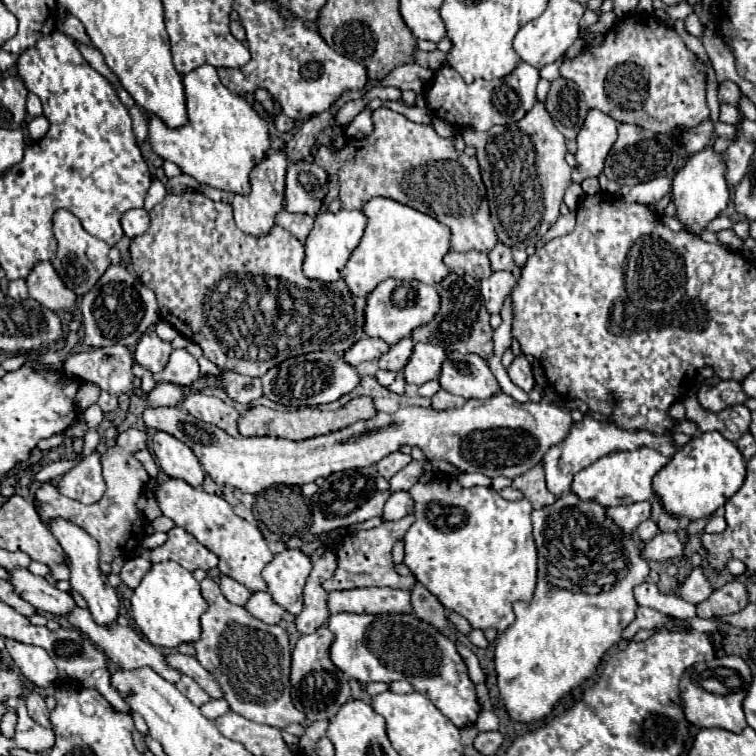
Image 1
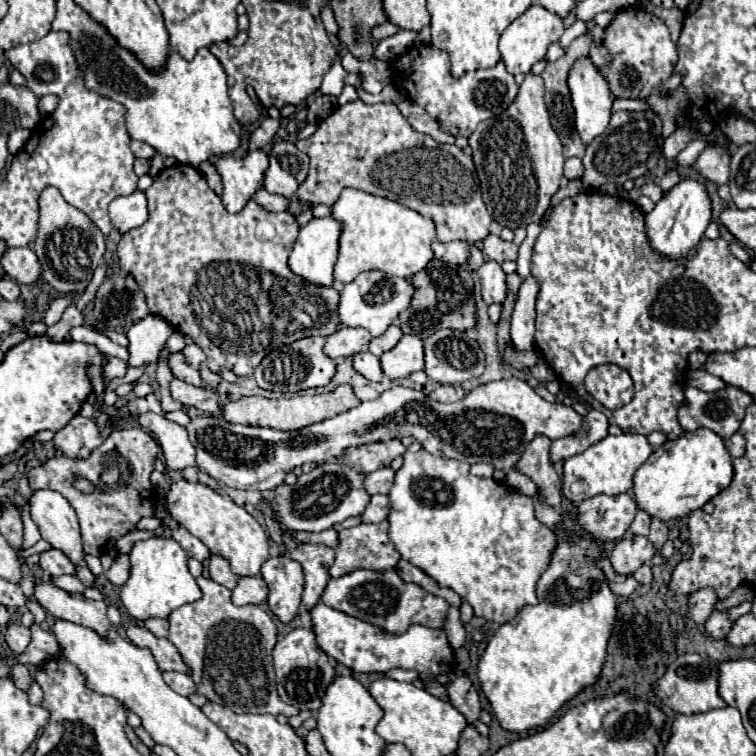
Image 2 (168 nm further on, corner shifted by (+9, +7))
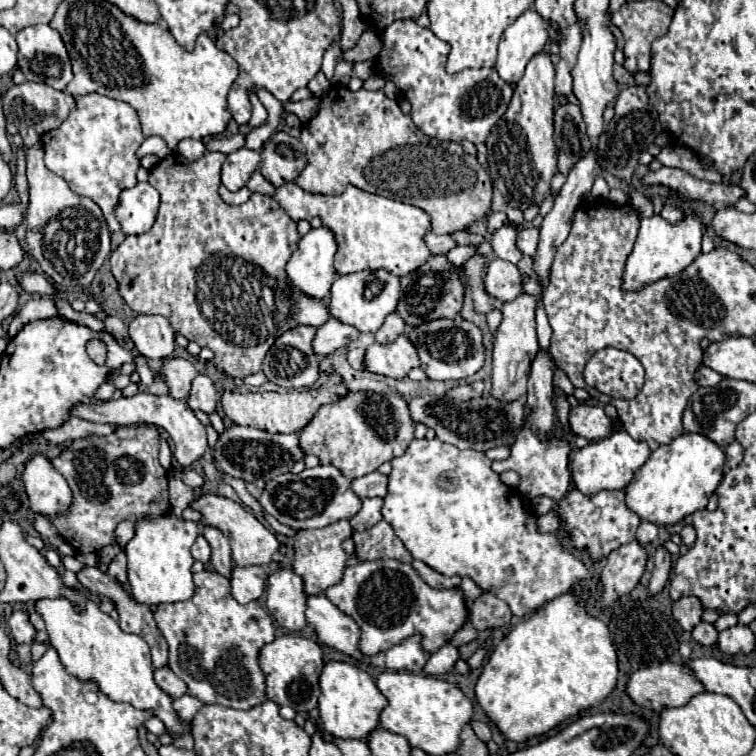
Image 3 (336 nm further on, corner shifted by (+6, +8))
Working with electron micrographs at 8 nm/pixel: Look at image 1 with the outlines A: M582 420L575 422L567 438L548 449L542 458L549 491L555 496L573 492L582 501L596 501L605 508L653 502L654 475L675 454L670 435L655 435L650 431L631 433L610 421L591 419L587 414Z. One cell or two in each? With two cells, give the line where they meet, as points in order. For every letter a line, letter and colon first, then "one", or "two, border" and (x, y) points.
A: two, border (669, 457), (646, 445), (631, 450), (615, 450), (582, 468), (572, 479), (570, 491)

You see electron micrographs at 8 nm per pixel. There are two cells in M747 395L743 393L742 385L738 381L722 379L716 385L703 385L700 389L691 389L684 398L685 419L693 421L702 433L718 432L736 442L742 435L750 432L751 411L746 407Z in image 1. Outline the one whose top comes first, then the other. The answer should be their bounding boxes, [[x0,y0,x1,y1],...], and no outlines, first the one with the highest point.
[[698,379,747,413],[684,389,751,442]]

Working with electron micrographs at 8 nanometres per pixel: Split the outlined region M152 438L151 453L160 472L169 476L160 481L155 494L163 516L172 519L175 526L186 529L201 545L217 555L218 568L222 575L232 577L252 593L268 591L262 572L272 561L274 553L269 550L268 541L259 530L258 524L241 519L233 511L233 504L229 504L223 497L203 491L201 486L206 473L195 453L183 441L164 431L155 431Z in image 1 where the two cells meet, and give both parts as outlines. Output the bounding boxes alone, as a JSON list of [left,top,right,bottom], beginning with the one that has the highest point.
[[150,431,206,488],[155,476,274,593]]

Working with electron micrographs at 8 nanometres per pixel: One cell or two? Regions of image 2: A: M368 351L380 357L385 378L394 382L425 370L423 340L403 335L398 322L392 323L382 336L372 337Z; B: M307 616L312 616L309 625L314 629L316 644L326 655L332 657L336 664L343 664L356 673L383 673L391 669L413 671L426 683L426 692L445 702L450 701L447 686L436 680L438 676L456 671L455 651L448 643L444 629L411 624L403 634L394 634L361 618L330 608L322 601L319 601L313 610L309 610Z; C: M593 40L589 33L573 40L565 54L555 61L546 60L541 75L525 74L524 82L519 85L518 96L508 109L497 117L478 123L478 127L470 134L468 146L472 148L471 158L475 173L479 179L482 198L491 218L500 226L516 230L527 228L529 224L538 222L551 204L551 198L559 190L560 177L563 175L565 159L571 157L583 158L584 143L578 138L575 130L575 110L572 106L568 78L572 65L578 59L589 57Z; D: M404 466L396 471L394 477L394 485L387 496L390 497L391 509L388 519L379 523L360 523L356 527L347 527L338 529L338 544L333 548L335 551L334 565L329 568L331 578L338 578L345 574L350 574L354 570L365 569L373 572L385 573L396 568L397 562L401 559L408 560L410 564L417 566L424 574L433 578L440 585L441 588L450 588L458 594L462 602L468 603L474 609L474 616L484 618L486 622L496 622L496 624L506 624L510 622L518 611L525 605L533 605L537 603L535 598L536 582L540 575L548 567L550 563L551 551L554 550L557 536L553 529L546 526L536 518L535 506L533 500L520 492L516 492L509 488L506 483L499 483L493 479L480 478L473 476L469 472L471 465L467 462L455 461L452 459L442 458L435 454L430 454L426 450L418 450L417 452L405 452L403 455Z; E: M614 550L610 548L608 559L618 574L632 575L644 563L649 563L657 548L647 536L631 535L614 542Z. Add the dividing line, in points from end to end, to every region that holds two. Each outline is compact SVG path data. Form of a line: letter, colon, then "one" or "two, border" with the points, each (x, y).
A: two, border (403, 335), (390, 349), (378, 356)
B: one
C: two, border (541, 75), (544, 105), (549, 113), (550, 124), (563, 147), (565, 158)
D: two, border (387, 519), (389, 540), (401, 558)
E: one

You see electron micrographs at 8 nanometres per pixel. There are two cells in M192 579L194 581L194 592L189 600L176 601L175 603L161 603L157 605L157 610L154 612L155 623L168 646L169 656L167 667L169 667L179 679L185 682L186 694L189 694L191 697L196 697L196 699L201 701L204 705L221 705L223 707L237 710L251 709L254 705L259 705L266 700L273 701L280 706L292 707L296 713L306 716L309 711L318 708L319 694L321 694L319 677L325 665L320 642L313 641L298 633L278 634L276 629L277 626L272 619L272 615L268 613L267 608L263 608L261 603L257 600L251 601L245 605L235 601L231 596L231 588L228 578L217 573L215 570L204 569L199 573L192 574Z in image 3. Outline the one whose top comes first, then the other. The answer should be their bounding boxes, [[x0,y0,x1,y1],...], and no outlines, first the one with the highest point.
[[154,569,278,710],[258,633,325,715]]

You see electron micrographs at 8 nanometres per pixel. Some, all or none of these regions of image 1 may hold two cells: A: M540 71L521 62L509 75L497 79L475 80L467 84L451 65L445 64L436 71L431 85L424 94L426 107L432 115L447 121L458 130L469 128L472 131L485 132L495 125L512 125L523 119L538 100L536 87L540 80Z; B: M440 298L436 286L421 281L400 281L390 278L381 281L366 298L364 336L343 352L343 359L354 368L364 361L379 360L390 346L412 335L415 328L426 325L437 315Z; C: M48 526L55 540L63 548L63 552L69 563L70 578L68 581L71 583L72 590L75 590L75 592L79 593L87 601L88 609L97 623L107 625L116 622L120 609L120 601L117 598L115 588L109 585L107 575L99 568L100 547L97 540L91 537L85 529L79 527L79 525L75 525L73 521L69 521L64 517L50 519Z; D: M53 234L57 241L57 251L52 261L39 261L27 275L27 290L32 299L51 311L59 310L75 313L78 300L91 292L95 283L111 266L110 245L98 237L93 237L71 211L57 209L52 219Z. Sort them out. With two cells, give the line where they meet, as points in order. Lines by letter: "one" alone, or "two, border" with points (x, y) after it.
A: one
B: two, border (365, 335), (381, 338), (389, 346)
C: one
D: two, border (49, 262), (52, 264), (60, 280), (75, 295), (77, 300)

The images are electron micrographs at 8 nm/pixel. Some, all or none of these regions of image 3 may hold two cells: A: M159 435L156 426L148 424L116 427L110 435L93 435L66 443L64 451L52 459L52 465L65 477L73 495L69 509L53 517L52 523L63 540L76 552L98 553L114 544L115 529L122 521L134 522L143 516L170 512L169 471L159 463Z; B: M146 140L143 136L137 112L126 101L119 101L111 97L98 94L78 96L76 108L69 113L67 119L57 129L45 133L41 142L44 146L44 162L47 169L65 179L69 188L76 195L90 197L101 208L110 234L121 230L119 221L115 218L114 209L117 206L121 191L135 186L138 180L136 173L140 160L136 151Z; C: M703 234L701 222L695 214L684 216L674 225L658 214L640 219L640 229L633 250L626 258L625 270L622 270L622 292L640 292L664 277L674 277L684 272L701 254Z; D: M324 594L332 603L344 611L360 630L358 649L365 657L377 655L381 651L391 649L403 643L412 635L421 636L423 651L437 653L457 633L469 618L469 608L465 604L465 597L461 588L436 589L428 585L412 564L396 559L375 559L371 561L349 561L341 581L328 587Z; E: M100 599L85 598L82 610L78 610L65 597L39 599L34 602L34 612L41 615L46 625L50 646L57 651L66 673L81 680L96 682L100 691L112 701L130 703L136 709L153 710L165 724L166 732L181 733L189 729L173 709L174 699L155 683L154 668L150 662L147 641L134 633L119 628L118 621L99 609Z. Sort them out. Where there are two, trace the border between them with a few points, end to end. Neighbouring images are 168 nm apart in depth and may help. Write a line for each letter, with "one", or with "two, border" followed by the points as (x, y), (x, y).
A: one
B: one
C: one
D: one
E: one

